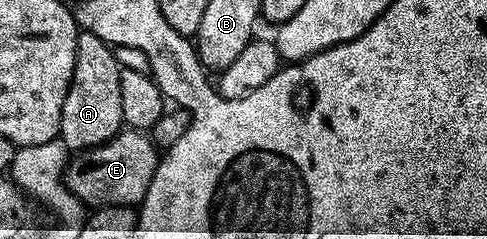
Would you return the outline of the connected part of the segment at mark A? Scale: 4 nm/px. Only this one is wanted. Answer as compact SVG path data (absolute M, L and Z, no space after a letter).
M79 31L76 66L72 74L72 82L68 86L68 94L64 98L64 110L58 131L67 149L95 148L123 131L120 104L121 73L122 68L114 57L114 48L100 38L96 38L94 32Z

